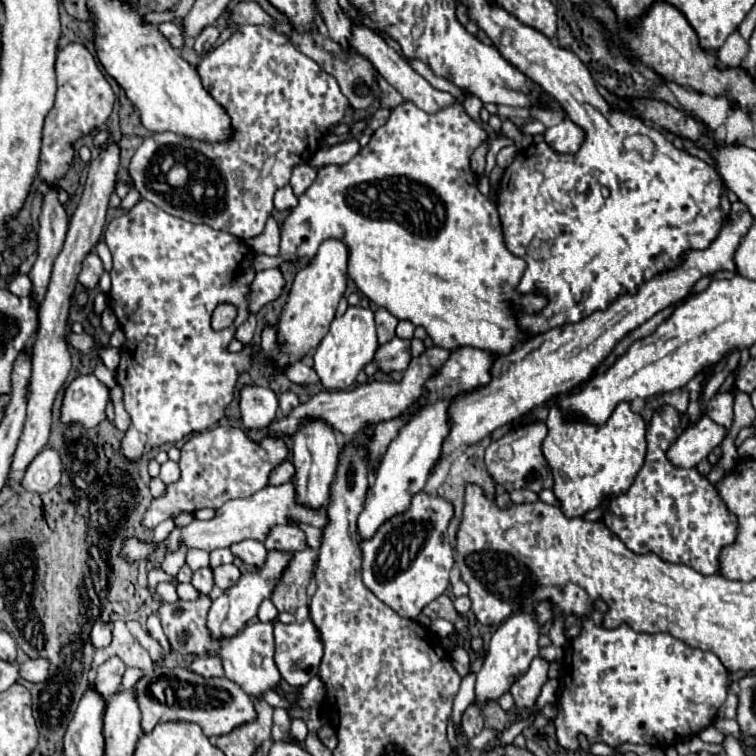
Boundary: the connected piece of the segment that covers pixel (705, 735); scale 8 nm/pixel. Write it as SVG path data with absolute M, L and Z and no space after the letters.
M707 727L707 729L699 731L699 739L709 741L709 743L723 743L723 733L717 731L715 727Z

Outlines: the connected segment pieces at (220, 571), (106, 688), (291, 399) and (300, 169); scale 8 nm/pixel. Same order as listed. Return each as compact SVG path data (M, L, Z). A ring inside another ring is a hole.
M231 563L231 565L219 565L219 567L215 567L215 569L213 569L213 577L215 577L215 585L225 591L225 589L229 589L229 587L241 577L241 573L239 573L239 569Z
M111 657L107 659L99 669L97 669L97 677L95 677L95 689L109 699L121 685L121 677L125 673L127 665L119 659L119 657Z
M283 393L281 397L279 397L279 407L281 407L281 411L287 415L293 407L297 407L299 405L299 399L297 399L297 395L295 393Z
M303 163L303 165L297 165L293 169L293 175L291 175L291 187L293 187L293 193L299 197L317 177L317 171L309 165L309 163Z

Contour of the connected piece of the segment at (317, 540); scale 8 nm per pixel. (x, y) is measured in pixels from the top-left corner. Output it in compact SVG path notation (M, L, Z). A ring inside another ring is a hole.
M294 522L294 525L299 526L306 535L307 545L313 549L319 549L321 545L322 529L313 527L311 525Z

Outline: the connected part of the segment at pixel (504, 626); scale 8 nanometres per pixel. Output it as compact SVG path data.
M533 611L529 613L521 613L521 615L511 615L507 621L501 623L501 627L493 633L489 649L485 653L483 665L477 673L477 681L475 681L475 701L467 707L465 715L463 715L463 731L469 738L473 738L485 727L485 715L483 709L487 707L489 701L499 701L499 697L503 693L507 693L511 689L511 685L527 673L529 663L533 661L533 657L539 655L539 627L535 623L535 615Z

